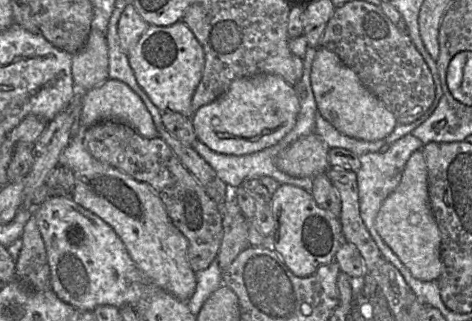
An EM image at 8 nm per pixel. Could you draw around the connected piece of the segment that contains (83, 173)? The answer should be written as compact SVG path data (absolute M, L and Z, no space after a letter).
M82 134L71 138L60 155L58 165L67 166L73 171L75 183L70 193L73 201L91 211L112 227L137 268L150 281L177 299L187 302L196 289L196 275L187 259L188 241L174 226L164 204L152 187L93 158L83 146Z

